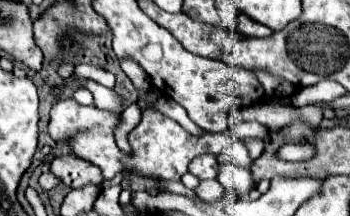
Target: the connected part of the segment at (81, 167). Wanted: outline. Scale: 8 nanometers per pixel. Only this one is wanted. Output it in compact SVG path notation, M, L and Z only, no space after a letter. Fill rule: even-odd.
M73 153L57 155L51 163L51 171L59 175L59 179L69 185L71 189L85 187L85 185L101 185L101 169Z

